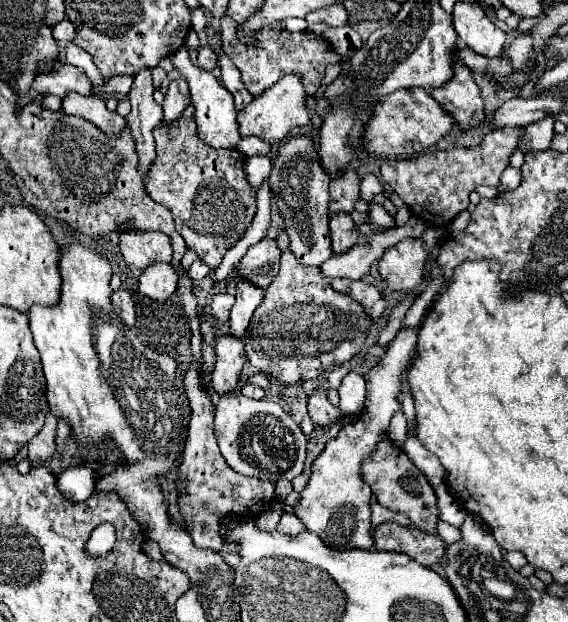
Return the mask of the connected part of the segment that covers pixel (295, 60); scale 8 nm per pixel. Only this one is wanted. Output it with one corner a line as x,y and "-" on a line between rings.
224,16
220,20
222,24
222,50
232,58
232,62
236,64
236,68
242,74
242,82
246,84
246,89
254,97
259,96
264,90
272,87
274,82
278,82
284,74
300,74
304,78
304,88
309,96
315,95
324,70
328,64
340,62
342,58
336,54
336,50
326,44
326,40
320,36
314,36
310,32
276,32
270,26
264,26
256,38
258,38
258,46
256,48
248,48
242,42
238,42
236,38
236,28
240,26
238,22
232,22
232,18

